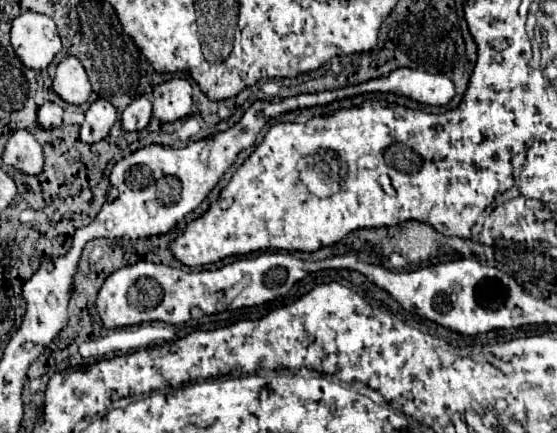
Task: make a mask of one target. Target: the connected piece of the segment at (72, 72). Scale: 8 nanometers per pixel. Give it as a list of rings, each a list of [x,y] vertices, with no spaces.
[[[67,56],[57,66],[57,72],[53,78],[53,92],[67,104],[81,106],[83,102],[87,102],[91,92],[91,82],[85,74],[85,68],[75,56]]]

